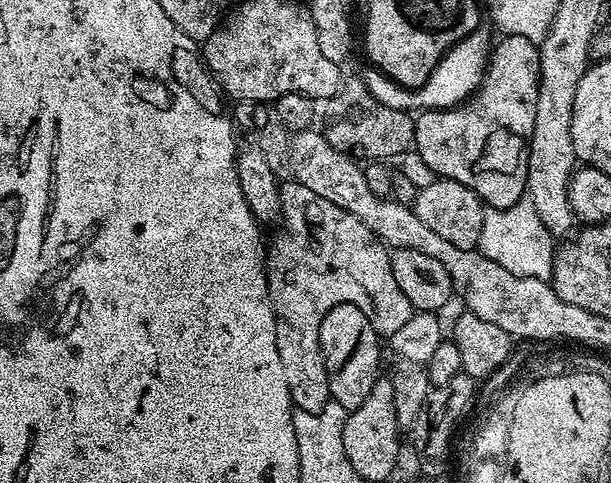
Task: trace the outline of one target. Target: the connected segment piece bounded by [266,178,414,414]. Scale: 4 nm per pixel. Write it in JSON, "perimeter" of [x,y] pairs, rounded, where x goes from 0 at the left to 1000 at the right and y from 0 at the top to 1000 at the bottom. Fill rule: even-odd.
{"perimeter":[[[478,369],[473,381],[470,375],[458,383],[458,445],[465,474],[442,497],[435,513],[439,613],[445,619],[445,640],[452,652],[455,741],[462,741],[462,774],[468,774],[468,799],[475,807],[480,847],[520,857],[520,849],[534,843],[540,826],[537,776],[520,700],[527,658],[534,658],[534,650],[555,629],[586,634],[586,642],[606,658],[606,675],[612,675],[615,689],[638,700],[645,683],[671,667],[678,640],[671,617],[658,609],[645,576],[637,516],[579,443],[560,435],[560,427],[547,427],[540,410],[514,402],[507,385],[494,385]]]}

